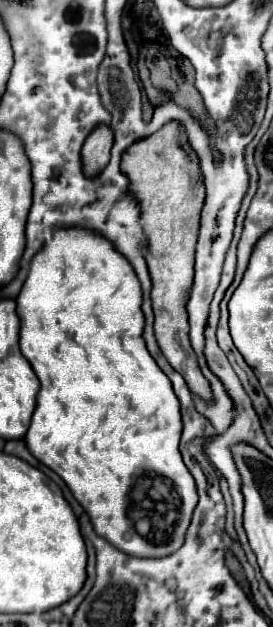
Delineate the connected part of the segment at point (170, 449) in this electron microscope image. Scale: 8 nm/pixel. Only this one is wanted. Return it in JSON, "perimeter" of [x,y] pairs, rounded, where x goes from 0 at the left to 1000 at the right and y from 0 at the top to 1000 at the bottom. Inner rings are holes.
{"perimeter":[[[216,367],[216,373],[194,373],[172,383],[172,392],[158,392],[158,399],[143,405],[128,405],[121,418],[114,418],[114,434],[92,447],[92,456],[77,463],[77,469],[62,472],[62,498],[77,504],[77,561],[84,568],[106,574],[106,581],[121,584],[143,609],[150,609],[150,622],[136,628],[136,651],[121,657],[114,667],[114,679],[92,692],[92,708],[106,715],[106,721],[172,746],[187,746],[267,785],[275,797],[311,810],[311,817],[333,826],[333,836],[348,842],[348,848],[385,858],[392,864],[407,864],[429,877],[473,884],[473,887],[502,887],[502,890],[604,890],[619,884],[634,884],[641,877],[656,877],[670,871],[685,842],[700,836],[700,823],[707,813],[729,801],[722,791],[722,772],[714,762],[700,759],[700,753],[685,750],[663,721],[656,721],[656,699],[663,699],[663,686],[670,686],[670,673],[663,673],[663,644],[656,635],[634,625],[626,606],[597,596],[597,590],[575,584],[575,577],[553,571],[553,565],[531,555],[531,542],[524,542],[524,498],[516,498],[516,453],[480,427],[480,421],[414,399],[407,386],[392,386],[377,376],[326,370],[326,367]]]}

